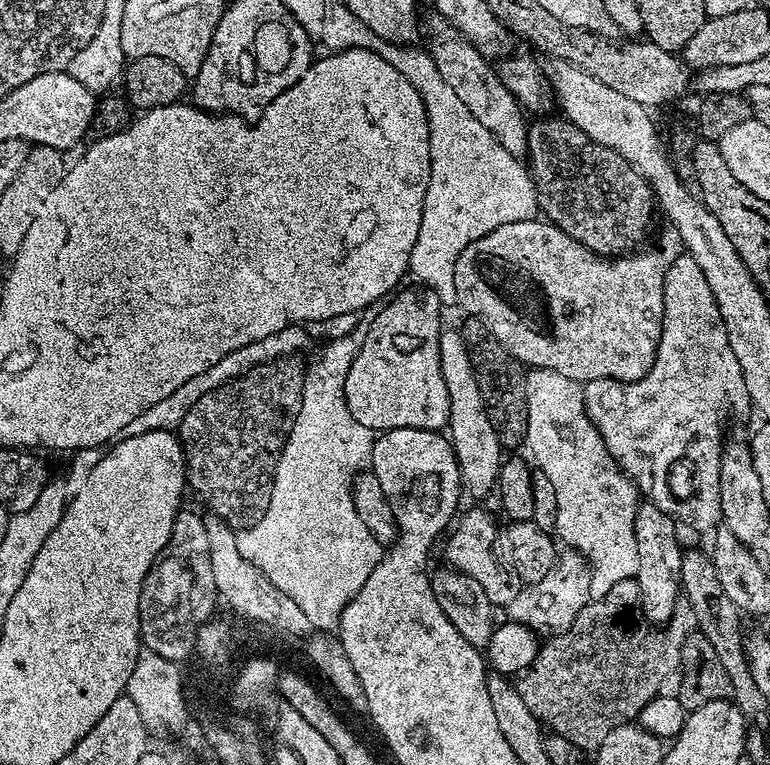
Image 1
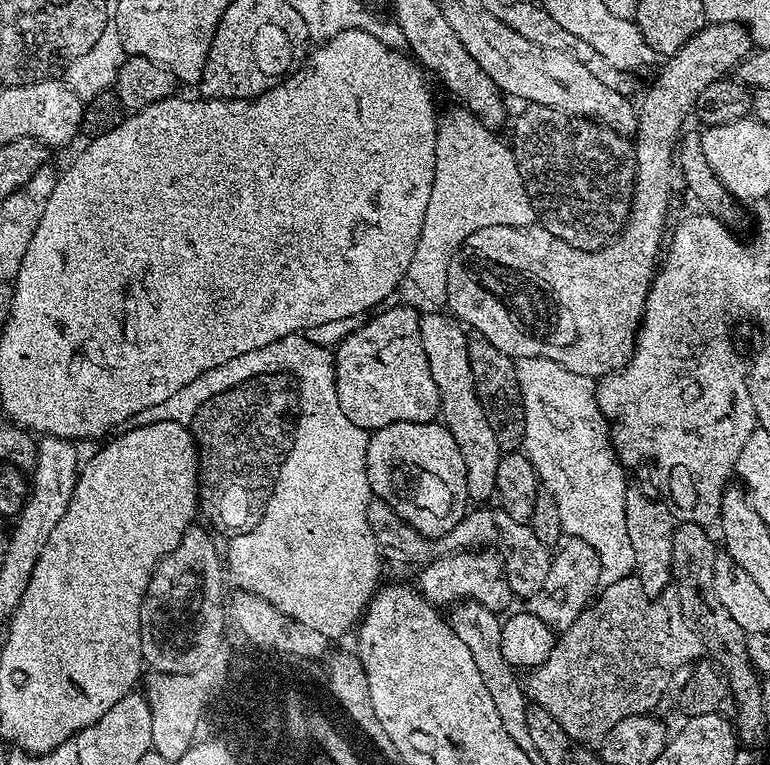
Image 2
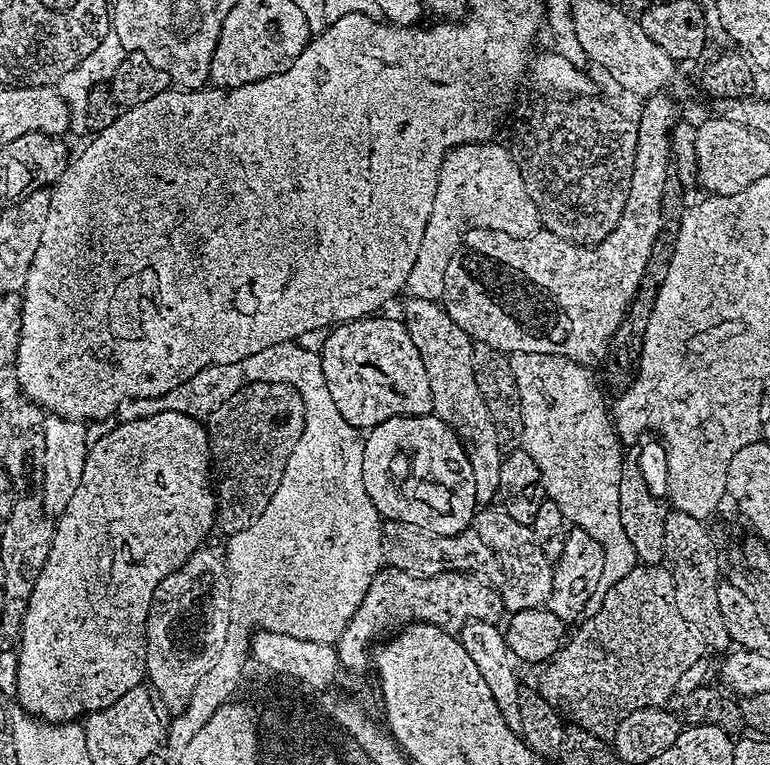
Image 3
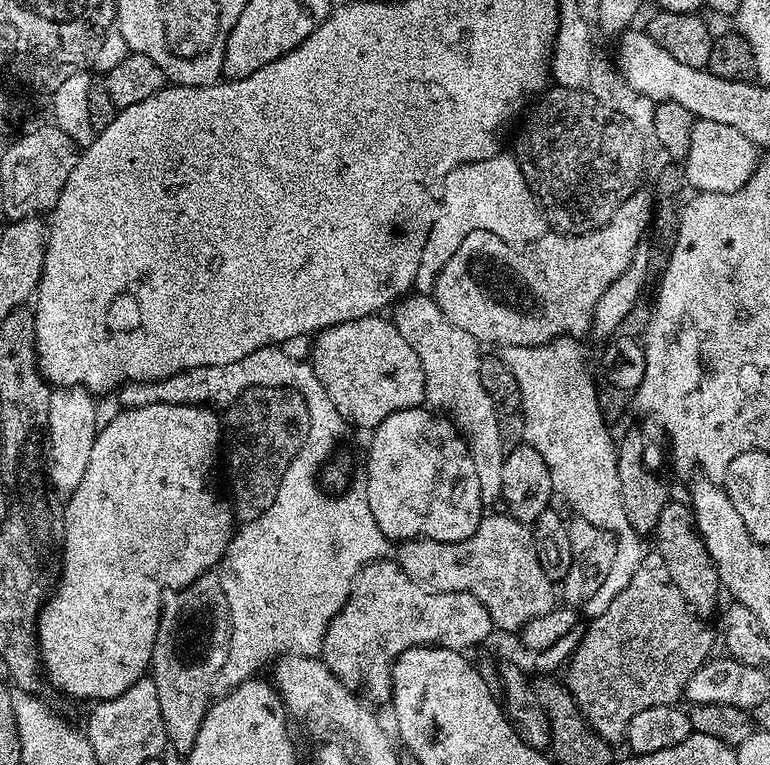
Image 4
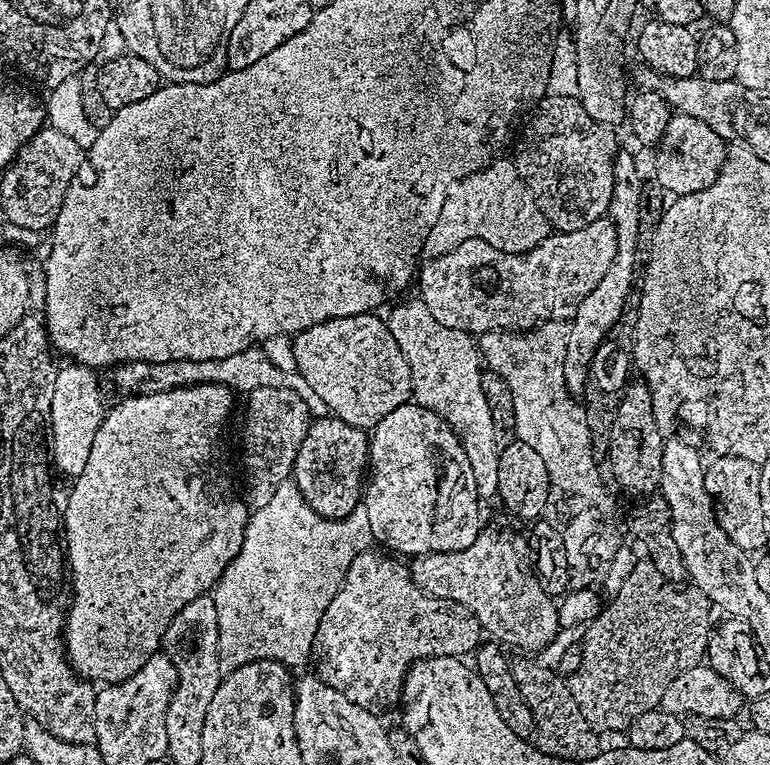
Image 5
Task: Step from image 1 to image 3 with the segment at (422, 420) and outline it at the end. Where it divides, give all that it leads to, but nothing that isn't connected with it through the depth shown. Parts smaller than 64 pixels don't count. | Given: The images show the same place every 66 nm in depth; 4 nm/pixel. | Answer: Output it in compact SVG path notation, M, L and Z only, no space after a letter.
M384 315L337 324L325 335L324 348L319 349L326 386L334 406L338 406L338 414L361 430L399 416L433 415L430 378L426 378L422 354L418 354L418 346L414 346L403 319L391 320Z

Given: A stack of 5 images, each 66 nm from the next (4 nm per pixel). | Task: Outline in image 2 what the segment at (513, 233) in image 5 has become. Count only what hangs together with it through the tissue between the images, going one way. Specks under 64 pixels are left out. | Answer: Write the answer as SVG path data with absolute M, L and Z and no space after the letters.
M456 106L453 112L448 112L439 117L436 125L436 161L434 162L434 186L430 190L430 206L426 206L426 218L422 222L422 234L418 238L418 246L414 250L414 258L410 258L410 266L408 267L407 279L412 280L412 284L425 296L428 300L441 299L442 282L448 279L448 267L452 261L452 256L459 251L464 240L468 239L470 234L474 234L478 230L482 230L486 226L514 226L515 228L527 228L537 223L538 217L536 207L532 204L532 199L528 196L528 191L524 189L524 180L520 176L520 171L516 165L516 160L512 156L511 147L507 143L504 144L499 140L500 137L495 131L488 129L477 120L472 113L465 110L463 107Z

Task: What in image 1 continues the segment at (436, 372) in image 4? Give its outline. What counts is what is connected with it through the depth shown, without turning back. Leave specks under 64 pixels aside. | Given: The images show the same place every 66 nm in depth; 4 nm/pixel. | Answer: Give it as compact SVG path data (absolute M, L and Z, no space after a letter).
M459 331L440 333L440 373L444 375L446 388L452 399L452 418L450 421L450 439L452 449L456 451L456 464L460 468L460 482L465 493L472 496L484 496L497 487L502 463L502 449L498 434L488 416L488 408L480 393L476 374L468 360L468 351L464 337Z

